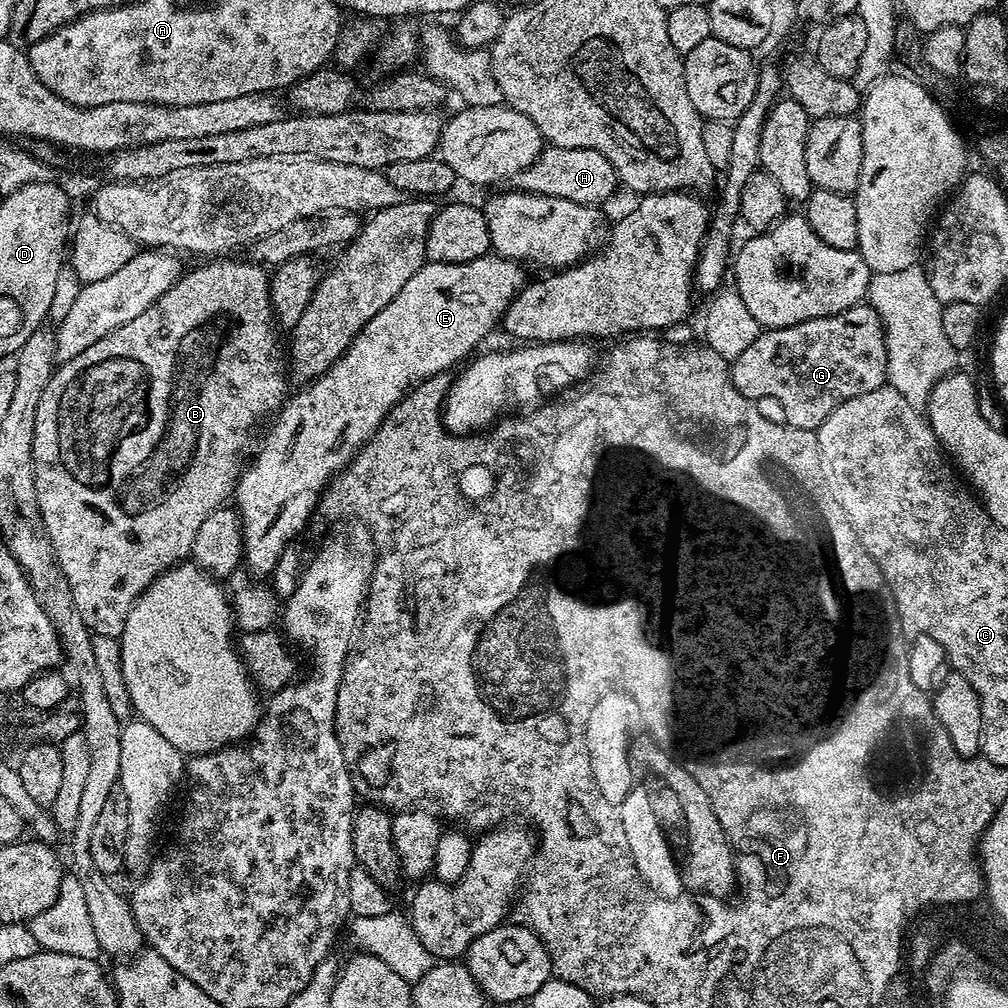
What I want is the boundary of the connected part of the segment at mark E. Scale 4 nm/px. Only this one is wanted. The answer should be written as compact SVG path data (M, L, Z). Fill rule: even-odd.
M497 254L479 256L461 264L425 262L402 286L394 300L362 326L362 334L354 338L352 345L324 373L317 375L316 381L305 392L287 401L287 411L281 414L280 427L272 435L272 443L264 450L255 471L239 479L234 488L234 504L244 529L244 542L252 540L252 548L256 548L260 530L268 526L272 526L268 540L272 540L273 535L291 536L296 540L296 528L306 528L308 519L313 519L324 476L336 472L352 452L360 453L372 439L380 428L380 412L400 396L404 380L416 380L416 376L425 376L428 380L428 372L436 372L436 368L444 370L444 364L455 369L461 363L460 352L471 357L491 334L492 327L501 323L510 302L525 287L526 279L520 268L523 267L517 261Z

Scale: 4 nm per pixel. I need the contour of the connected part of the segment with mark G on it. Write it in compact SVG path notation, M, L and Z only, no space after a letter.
M867 302L855 304L853 308L848 308L845 312L839 312L833 316L823 316L822 318L810 318L806 322L798 322L791 324L785 328L770 328L761 331L760 335L754 338L754 342L750 342L750 346L746 346L746 350L742 350L742 354L738 354L738 358L731 361L730 371L732 381L737 390L742 395L747 396L753 402L761 402L769 396L772 400L780 403L780 408L784 411L783 419L789 424L793 424L796 428L819 429L820 423L827 418L836 407L842 402L846 402L850 398L858 398L858 394L870 394L870 390L878 390L885 387L888 378L888 350L884 341L884 323L880 321L880 315L874 311L872 305Z

